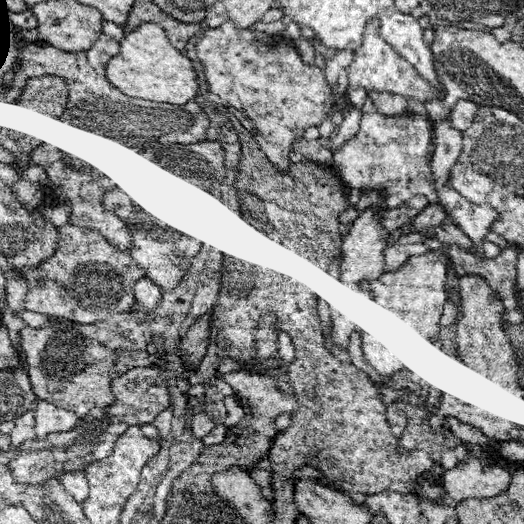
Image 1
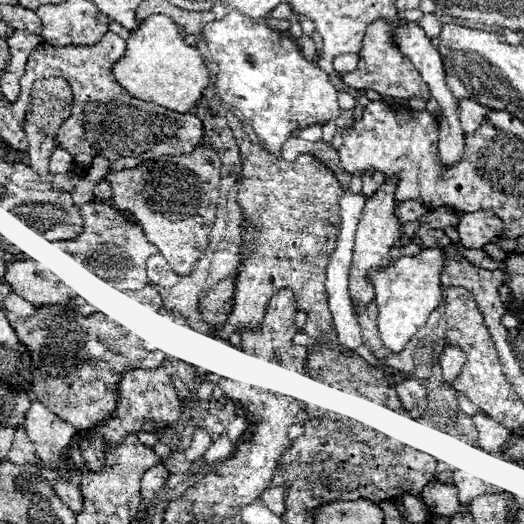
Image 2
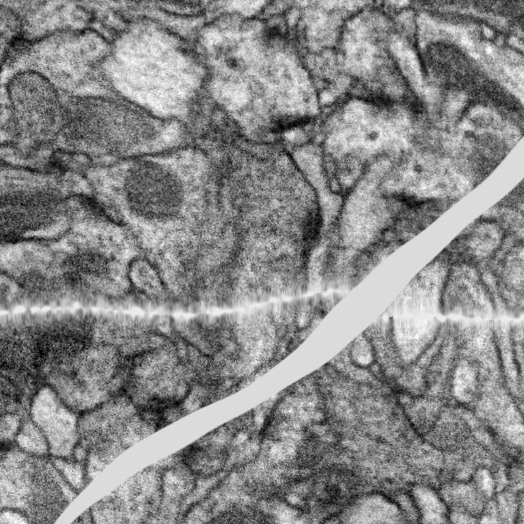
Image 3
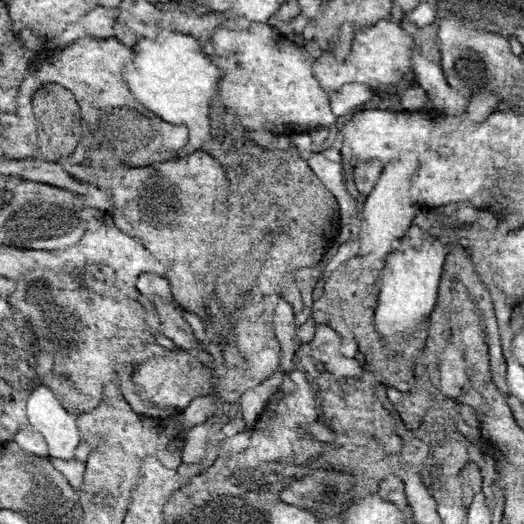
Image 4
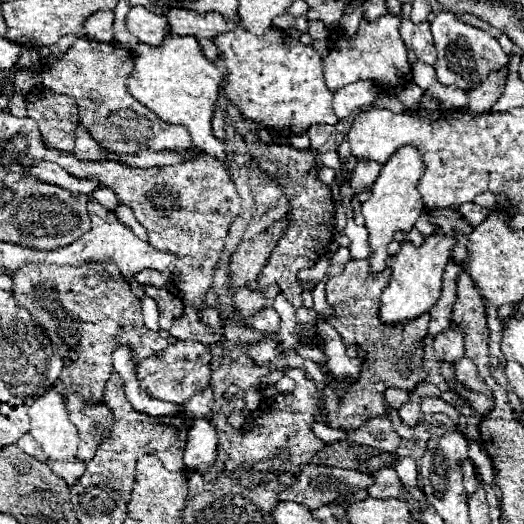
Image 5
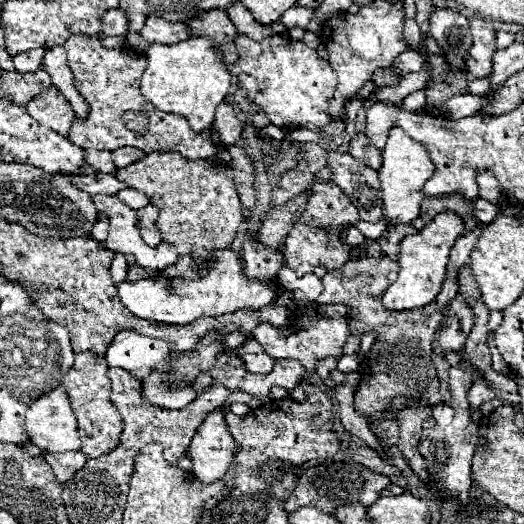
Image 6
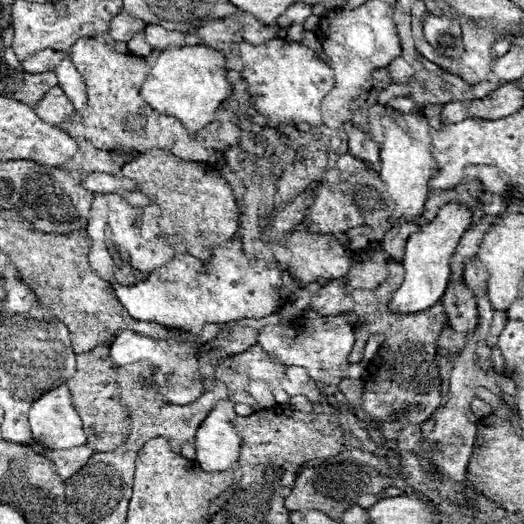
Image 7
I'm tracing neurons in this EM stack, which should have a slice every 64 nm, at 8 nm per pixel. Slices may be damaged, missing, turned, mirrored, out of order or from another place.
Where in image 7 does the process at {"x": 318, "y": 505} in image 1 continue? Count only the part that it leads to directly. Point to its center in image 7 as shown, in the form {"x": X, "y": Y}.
{"x": 408, "y": 520}

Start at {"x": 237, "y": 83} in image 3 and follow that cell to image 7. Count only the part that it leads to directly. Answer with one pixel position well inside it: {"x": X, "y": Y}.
{"x": 289, "y": 81}

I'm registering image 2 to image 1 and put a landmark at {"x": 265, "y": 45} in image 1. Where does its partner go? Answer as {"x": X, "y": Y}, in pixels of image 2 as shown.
{"x": 268, "y": 44}

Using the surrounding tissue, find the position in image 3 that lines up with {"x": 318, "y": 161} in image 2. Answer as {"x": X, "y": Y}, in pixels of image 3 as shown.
{"x": 297, "y": 161}

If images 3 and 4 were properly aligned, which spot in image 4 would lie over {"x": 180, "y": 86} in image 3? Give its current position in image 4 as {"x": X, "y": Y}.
{"x": 191, "y": 88}

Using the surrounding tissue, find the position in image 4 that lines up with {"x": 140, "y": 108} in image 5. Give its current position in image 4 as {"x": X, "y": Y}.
{"x": 142, "y": 105}

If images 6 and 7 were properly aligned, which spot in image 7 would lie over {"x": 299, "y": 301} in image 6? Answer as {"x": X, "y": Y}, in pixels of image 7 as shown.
{"x": 303, "y": 311}

